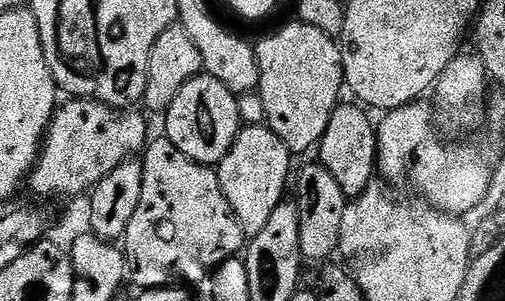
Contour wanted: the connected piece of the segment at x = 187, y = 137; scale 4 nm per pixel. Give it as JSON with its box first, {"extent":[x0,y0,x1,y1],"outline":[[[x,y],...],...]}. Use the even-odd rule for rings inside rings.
{"extent":[164,72,242,167],"outline":[[[205,72],[188,80],[184,88],[180,88],[176,100],[164,112],[166,130],[164,136],[173,146],[180,148],[184,156],[196,160],[201,166],[217,167],[218,163],[228,156],[228,148],[236,140],[242,117],[238,111],[238,99],[220,80]]]}

